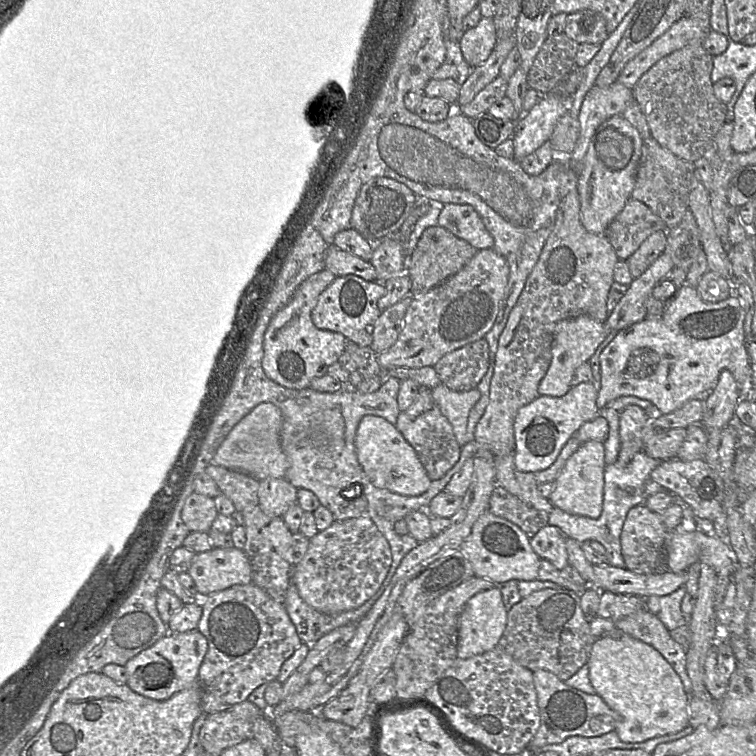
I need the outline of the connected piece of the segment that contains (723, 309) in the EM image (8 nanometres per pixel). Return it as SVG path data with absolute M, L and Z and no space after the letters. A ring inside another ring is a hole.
M685 284L680 289L677 297L667 307L665 312L658 318L645 318L644 320L626 328L617 333L612 341L604 348L600 354L600 372L601 381L598 388L598 396L596 400L597 407L601 410L610 401L621 396L636 396L650 401L657 410L662 414L671 413L686 402L692 399L696 399L699 394L710 393L717 385L719 376L722 371L728 370L732 373L739 388L743 391L743 397L749 397L750 381L751 381L751 368L746 347L746 336L744 331L746 311L740 298L736 295L731 295L729 298L720 302L706 302L704 301L697 289L689 284Z

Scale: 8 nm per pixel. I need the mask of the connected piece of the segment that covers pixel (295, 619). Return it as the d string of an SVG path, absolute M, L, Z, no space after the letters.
M291 583L285 594L284 605L301 641L311 645L338 627L358 623L379 598L373 596L356 609L329 615L308 605Z

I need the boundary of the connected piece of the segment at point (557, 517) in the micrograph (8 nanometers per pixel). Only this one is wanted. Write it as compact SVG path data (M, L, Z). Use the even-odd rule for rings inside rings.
M614 464L606 465L604 473L604 496L603 508L598 518L570 514L558 507L554 507L550 513L548 523L561 529L561 531L580 544L586 541L596 540L600 542L609 554L610 564L620 567L619 540L629 510L644 502L638 501L637 495L631 495L627 488L635 487L637 478L627 477L626 473L630 468L617 466Z

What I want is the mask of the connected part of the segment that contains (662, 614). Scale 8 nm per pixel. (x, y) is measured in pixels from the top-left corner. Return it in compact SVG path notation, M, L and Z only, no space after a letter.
M681 586L667 595L651 595L646 598L645 608L655 615L668 630L673 630L686 623L690 625L690 618L681 610L681 603L686 594L686 587Z

